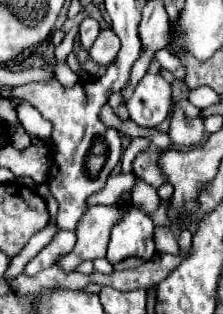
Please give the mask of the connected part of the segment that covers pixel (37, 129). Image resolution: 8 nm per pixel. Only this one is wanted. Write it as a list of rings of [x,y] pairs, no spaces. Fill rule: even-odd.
[[[21,100],[17,106],[19,120],[27,134],[33,138],[33,144],[43,144],[51,134],[51,122],[47,122],[27,100]]]

